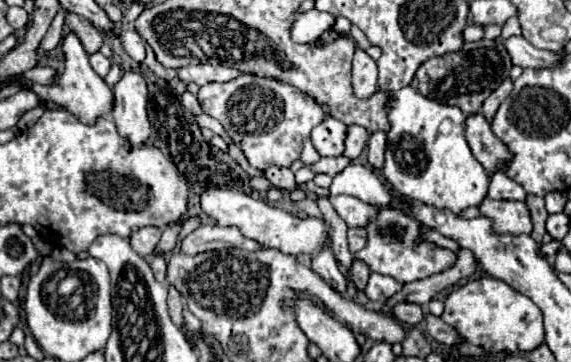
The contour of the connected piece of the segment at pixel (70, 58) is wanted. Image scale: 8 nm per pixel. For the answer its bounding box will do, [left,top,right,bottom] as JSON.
[36,32,112,124]

